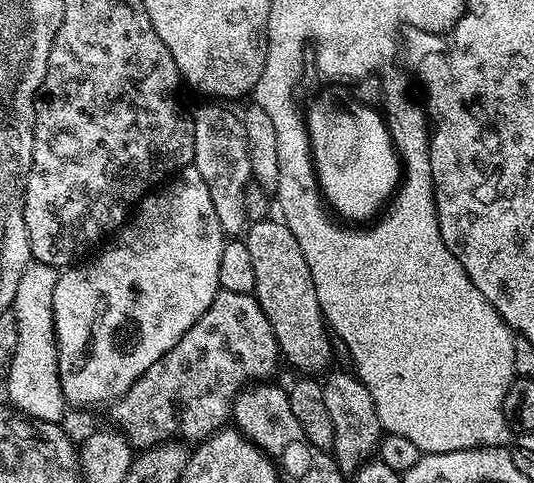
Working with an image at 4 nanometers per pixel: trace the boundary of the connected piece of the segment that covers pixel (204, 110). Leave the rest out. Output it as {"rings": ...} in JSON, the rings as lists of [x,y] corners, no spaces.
{"rings":[[[203,103],[203,105],[192,112],[191,122],[194,127],[194,157],[193,164],[199,170],[205,185],[209,188],[209,195],[216,208],[218,222],[224,234],[229,237],[240,236],[247,227],[249,218],[247,216],[246,188],[252,180],[251,159],[248,149],[248,137],[245,135],[245,127],[242,118],[231,110],[221,106],[221,103]]]}

